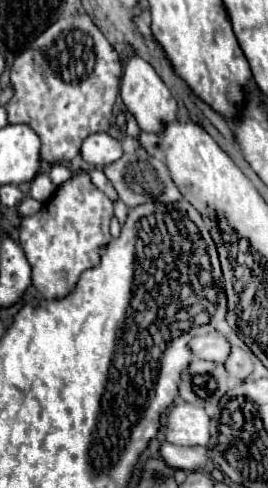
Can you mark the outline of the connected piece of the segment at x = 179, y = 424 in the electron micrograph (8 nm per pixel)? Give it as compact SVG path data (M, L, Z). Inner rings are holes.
M180 401L168 409L164 435L174 445L208 445L210 417L198 405Z

